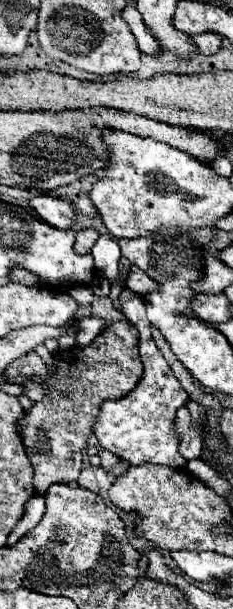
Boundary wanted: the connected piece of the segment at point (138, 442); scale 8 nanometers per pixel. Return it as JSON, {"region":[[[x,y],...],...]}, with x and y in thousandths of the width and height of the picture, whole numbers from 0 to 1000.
{"region":[[[528,476],[511,486],[528,519],[588,535],[597,555],[597,581],[614,594],[614,617],[597,631],[511,657],[459,657],[425,667],[425,683],[399,696],[399,713],[416,716],[425,729],[511,749],[519,755],[554,759],[562,765],[605,762],[682,762],[734,768],[794,768],[803,755],[768,745],[768,713],[751,703],[751,677],[803,663],[811,650],[742,617],[725,598],[691,585],[674,565],[648,555],[648,532],[622,516],[622,499],[597,483],[562,476]]]}

